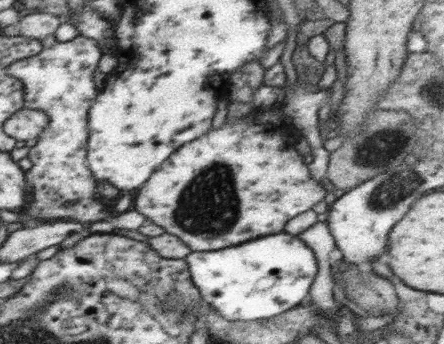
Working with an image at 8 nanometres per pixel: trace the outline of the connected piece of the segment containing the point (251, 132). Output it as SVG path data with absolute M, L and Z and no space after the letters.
M243 117L243 119L237 119L233 123L223 123L223 127L215 129L215 131L211 129L205 135L196 137L193 141L176 149L167 158L167 161L164 161L161 167L150 175L150 178L139 188L139 193L135 197L135 209L147 217L147 219L150 219L151 222L162 227L167 233L179 237L193 252L217 251L219 247L231 247L235 243L245 243L245 241L249 241L253 237L257 239L257 237L263 237L263 235L273 235L283 232L289 220L305 211L311 210L314 205L323 201L326 192L323 184L318 182L310 174L310 167L305 164L303 155L299 154L299 151L295 151L296 142L291 143L291 139L287 139L287 135L275 135L275 129L279 129L279 127L275 127L275 125L271 127L269 124L259 125L259 123Z

